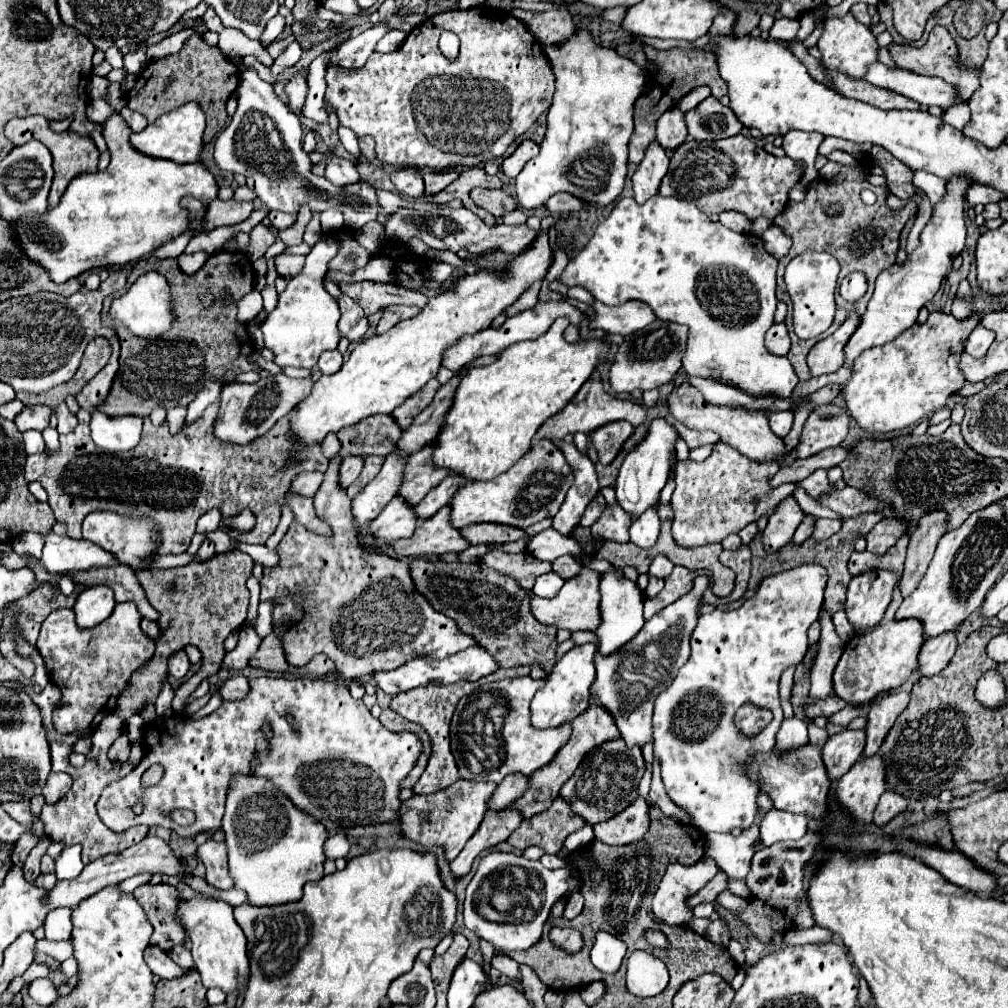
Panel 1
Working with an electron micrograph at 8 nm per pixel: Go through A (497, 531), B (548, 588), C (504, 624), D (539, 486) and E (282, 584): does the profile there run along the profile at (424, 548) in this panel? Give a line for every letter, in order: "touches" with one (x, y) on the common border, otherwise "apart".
A: touches (464, 538)
B: apart
C: touches (423, 557)
D: touches (449, 519)
E: touches (401, 558)

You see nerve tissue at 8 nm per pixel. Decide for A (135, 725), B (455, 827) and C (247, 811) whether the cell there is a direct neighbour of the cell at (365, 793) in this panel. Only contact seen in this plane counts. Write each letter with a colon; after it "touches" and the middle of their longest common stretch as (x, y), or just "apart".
A: touches (143, 731)
B: touches (399, 811)
C: touches (276, 789)

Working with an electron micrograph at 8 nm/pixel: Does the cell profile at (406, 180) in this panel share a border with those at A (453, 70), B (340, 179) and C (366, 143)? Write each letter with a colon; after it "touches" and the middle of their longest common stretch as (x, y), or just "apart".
A: touches (411, 168)
B: apart
C: apart

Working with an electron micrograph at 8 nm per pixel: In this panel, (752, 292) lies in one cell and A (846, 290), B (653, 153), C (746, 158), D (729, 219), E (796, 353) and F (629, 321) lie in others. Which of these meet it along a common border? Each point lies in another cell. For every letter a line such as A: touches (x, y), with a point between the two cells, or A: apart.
A: apart
B: touches (645, 201)
C: touches (684, 199)
D: touches (732, 229)
E: touches (792, 367)
F: touches (627, 301)

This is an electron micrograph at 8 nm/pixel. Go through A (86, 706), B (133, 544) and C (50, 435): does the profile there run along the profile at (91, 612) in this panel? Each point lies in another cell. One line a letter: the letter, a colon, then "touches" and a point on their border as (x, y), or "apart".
A: touches (96, 624)
B: apart
C: apart

